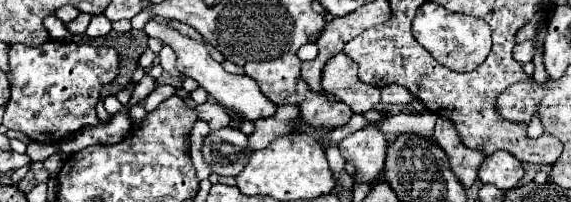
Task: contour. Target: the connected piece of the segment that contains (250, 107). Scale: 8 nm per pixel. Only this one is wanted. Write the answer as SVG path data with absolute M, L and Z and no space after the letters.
M155 19L145 25L145 33L147 33L149 37L157 37L157 39L161 39L165 45L169 45L169 47L175 51L175 55L177 55L177 71L179 71L183 77L195 79L195 81L197 81L219 105L223 105L225 109L229 109L229 111L233 111L233 113L239 113L241 117L245 117L245 119L249 119L249 121L257 121L257 119L263 119L263 117L271 117L271 115L275 113L277 107L259 91L257 83L255 83L251 77L247 77L247 75L231 75L231 73L227 73L227 71L221 67L221 63L217 63L217 61L209 55L205 43L195 41L195 39L189 39L189 37L181 35L179 31L171 29L171 27L163 25L163 23L157 23Z

